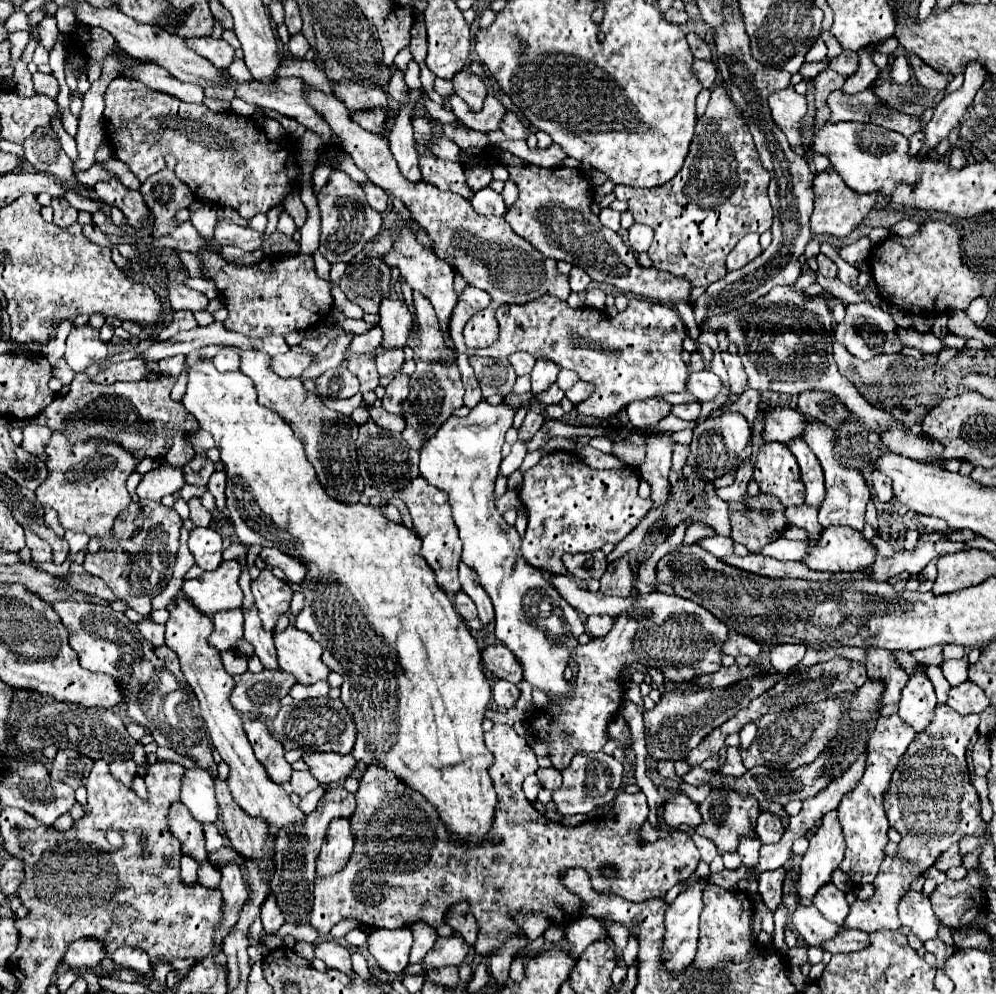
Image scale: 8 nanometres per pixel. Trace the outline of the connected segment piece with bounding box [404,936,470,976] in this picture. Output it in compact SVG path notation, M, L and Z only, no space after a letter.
M460 936L440 938L422 962L408 964L408 968L404 970L404 976L424 976L430 968L460 966L468 952L470 952L470 946Z

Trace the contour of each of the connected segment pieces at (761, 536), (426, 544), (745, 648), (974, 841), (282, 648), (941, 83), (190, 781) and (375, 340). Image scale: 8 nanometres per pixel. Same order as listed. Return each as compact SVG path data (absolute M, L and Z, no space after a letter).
M748 493L744 496L744 504L730 504L730 522L732 522L732 540L744 544L750 552L760 552L760 548L772 542L784 528L784 506L778 504L778 498L760 493L760 496L751 497Z
M422 476L414 478L400 496L412 516L414 530L422 538L422 550L420 554L426 558L430 568L436 574L438 586L448 594L454 596L460 592L460 582L458 582L458 562L460 562L460 552L462 552L462 542L458 540L458 528L454 528L454 520L450 520L450 504L446 504L446 494L434 486L430 486Z
M730 632L730 638L724 642L722 650L724 650L724 654L730 654L734 658L748 656L750 660L758 660L758 656L762 654L762 648L756 640L742 636L742 634L736 634L736 632Z
M964 836L964 838L962 838L962 842L960 842L958 846L960 846L960 856L964 858L966 854L974 852L974 850L980 846L980 842L978 842L978 838L976 838L976 836Z
M288 626L284 632L274 632L274 644L278 650L278 664L284 672L290 672L300 684L314 684L326 680L330 670L320 660L322 646L306 632Z
M914 54L908 56L908 62L910 62L910 66L912 66L912 70L914 70L916 78L918 78L918 82L920 82L922 86L926 86L926 88L942 90L942 88L946 88L946 84L950 82L948 76L938 74L934 68L930 68L928 64L924 64L922 58L918 58L918 56L914 56Z
M186 768L182 776L180 800L192 812L192 816L206 824L216 822L218 818L218 802L214 798L214 780L208 770L202 768Z
M374 326L372 330L354 336L354 340L350 342L348 350L364 354L364 352L372 352L376 346L380 346L380 342L382 342L382 330L378 326Z

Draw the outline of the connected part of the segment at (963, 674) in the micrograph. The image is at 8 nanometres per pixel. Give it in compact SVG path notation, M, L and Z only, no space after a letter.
M946 660L940 664L946 680L950 682L950 686L958 686L962 684L964 678L968 678L968 662L966 660Z

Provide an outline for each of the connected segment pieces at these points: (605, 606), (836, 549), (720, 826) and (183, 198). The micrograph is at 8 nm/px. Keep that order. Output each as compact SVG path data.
M550 574L548 580L554 584L554 588L558 588L560 596L570 602L570 606L574 606L578 612L590 616L590 614L608 614L608 616L618 616L622 612L628 612L634 616L634 610L632 610L632 602L634 602L634 596L628 596L628 598L610 598L610 596L604 596L600 592L592 594L580 586L576 586L576 582L570 578L570 576L564 576L564 574Z
M824 528L816 542L806 540L808 552L802 562L822 572L856 572L868 568L876 550L864 540L862 532L852 528Z
M726 786L722 788L712 788L708 798L700 804L700 814L702 814L702 824L696 828L696 832L708 840L712 840L718 846L718 852L724 854L728 850L736 850L738 840L742 836L756 836L752 832L752 828L756 826L756 818L760 814L758 808L758 800L754 800L754 796L744 796L740 792L734 792Z
M164 168L150 176L142 184L140 192L150 212L154 214L154 238L162 238L178 228L176 212L194 202L190 188L174 176L172 168Z

